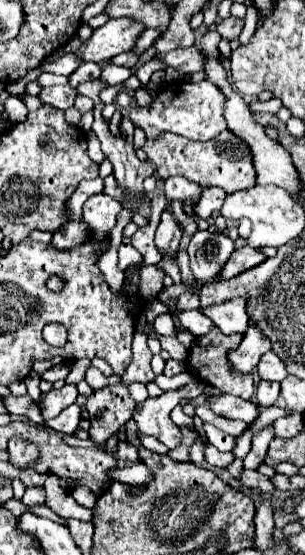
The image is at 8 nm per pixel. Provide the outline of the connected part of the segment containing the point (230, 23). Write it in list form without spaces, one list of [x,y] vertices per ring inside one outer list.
[[[229,16],[229,18],[225,18],[225,20],[221,20],[221,22],[217,24],[217,32],[219,32],[225,40],[239,38],[241,30],[243,30],[243,20],[241,20],[241,18]]]

